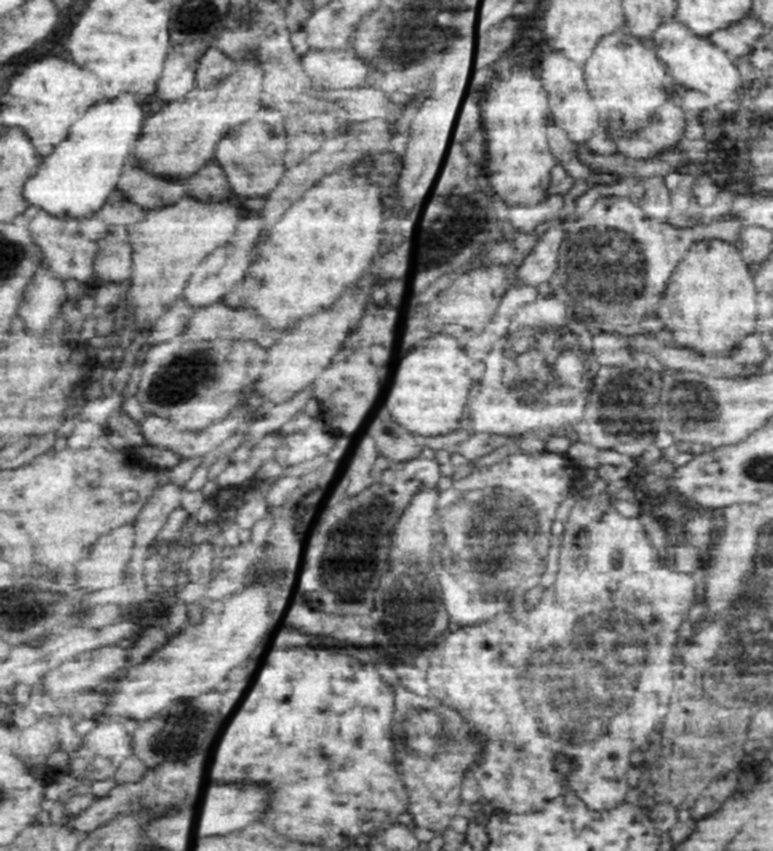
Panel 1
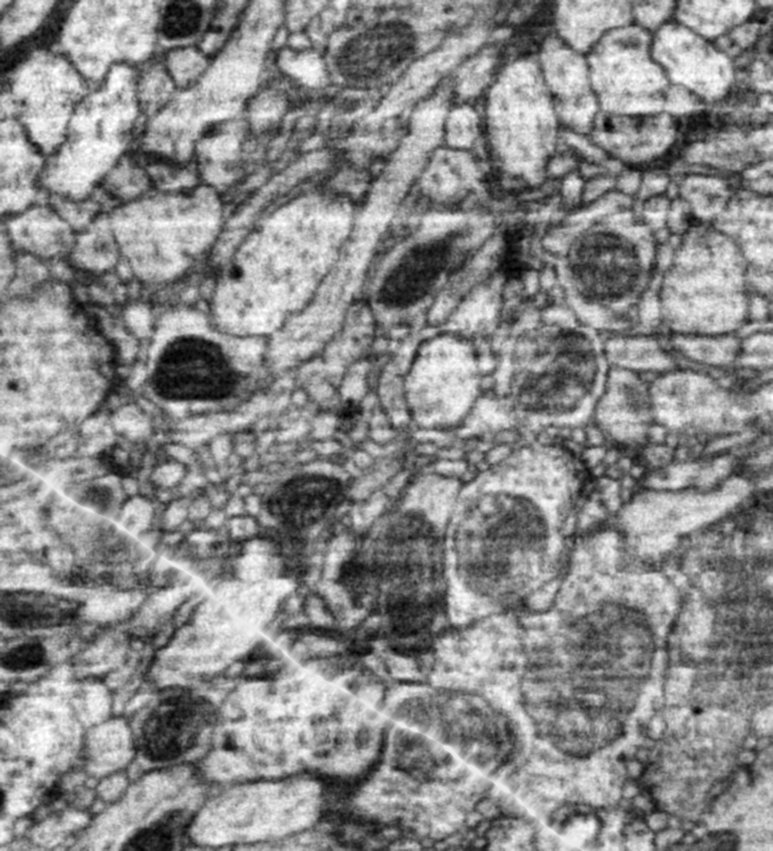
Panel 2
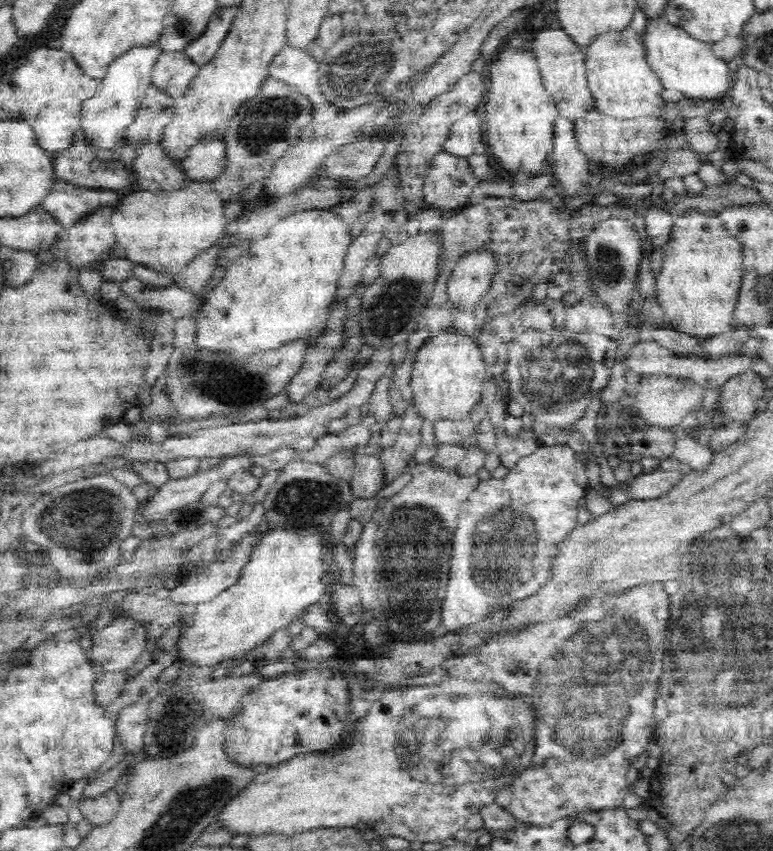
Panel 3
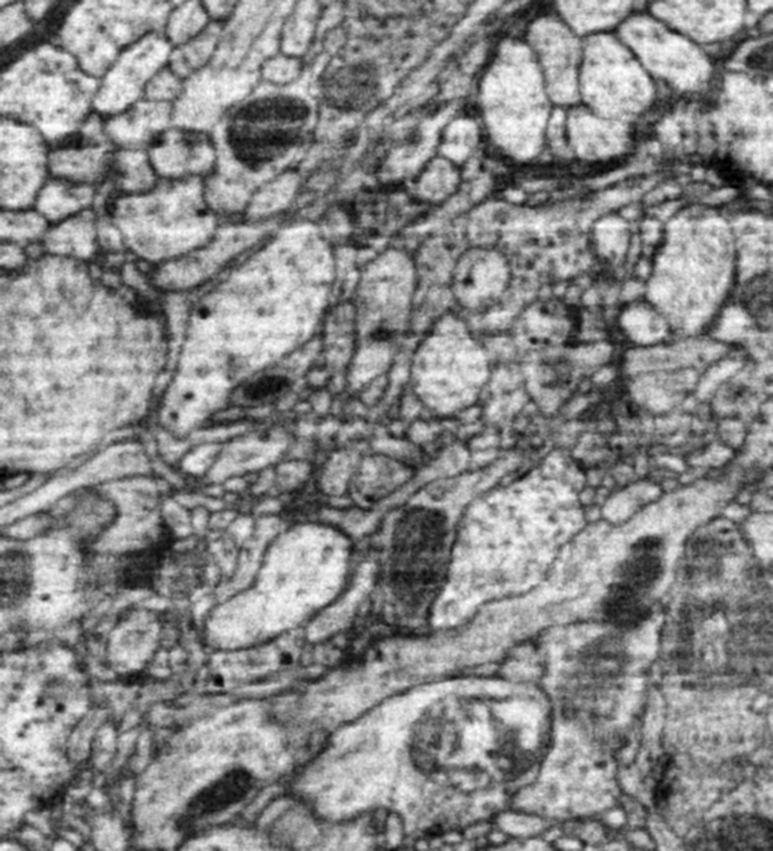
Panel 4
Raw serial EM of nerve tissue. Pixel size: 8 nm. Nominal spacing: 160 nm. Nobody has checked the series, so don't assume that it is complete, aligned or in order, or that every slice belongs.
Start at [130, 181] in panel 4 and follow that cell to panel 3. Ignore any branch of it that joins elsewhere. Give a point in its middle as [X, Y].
[155, 173]

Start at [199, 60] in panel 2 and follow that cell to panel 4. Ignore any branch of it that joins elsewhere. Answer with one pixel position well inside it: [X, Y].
[167, 86]

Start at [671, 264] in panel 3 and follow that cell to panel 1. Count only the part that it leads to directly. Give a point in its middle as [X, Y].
[710, 305]

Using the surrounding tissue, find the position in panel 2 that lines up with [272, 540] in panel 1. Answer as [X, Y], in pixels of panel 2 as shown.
[257, 534]

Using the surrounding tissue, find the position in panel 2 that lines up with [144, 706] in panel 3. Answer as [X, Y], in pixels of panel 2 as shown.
[147, 708]

